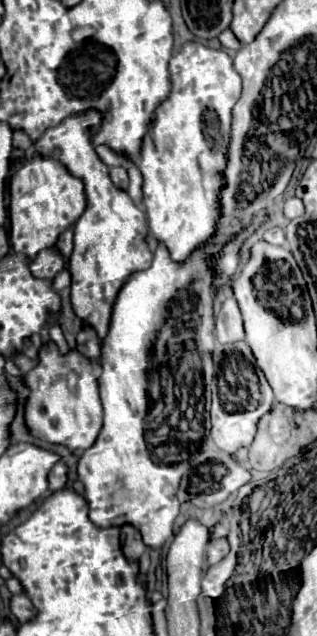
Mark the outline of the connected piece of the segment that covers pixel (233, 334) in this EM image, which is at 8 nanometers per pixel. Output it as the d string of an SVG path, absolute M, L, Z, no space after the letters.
M226 299L216 317L216 337L220 343L236 343L244 339L242 313L236 299Z

